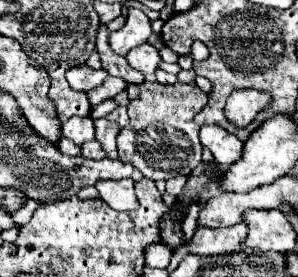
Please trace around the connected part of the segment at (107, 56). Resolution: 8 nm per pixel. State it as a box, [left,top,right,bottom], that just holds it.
[96,16,144,84]

